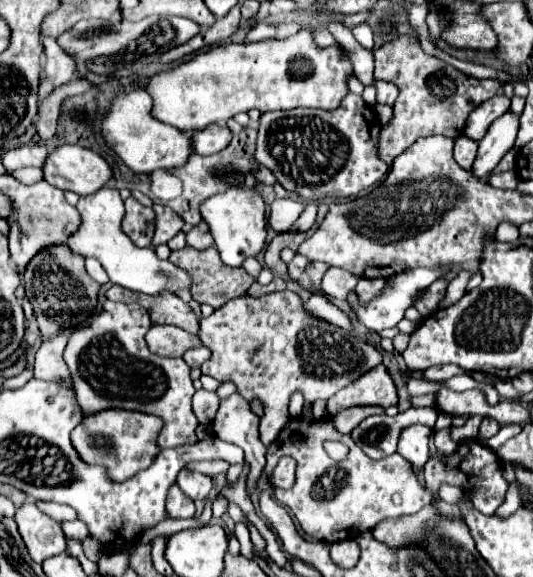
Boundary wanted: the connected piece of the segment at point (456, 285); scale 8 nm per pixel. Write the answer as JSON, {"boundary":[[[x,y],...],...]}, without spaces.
{"boundary":[[[461,271],[448,285],[445,297],[440,301],[439,307],[445,309],[456,303],[465,295],[467,290],[467,284],[470,278],[474,275],[474,272]]]}

